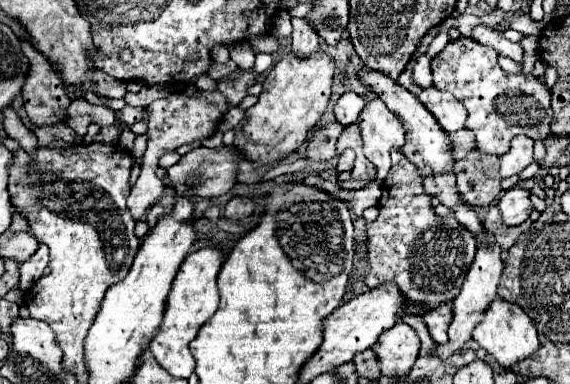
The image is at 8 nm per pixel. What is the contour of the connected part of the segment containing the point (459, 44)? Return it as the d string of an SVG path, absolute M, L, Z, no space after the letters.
M466 37L450 41L432 59L432 75L436 89L452 93L466 107L466 127L474 131L476 147L482 153L504 155L516 135L544 139L550 133L550 89L534 75L504 73L498 65L498 53L492 47Z

